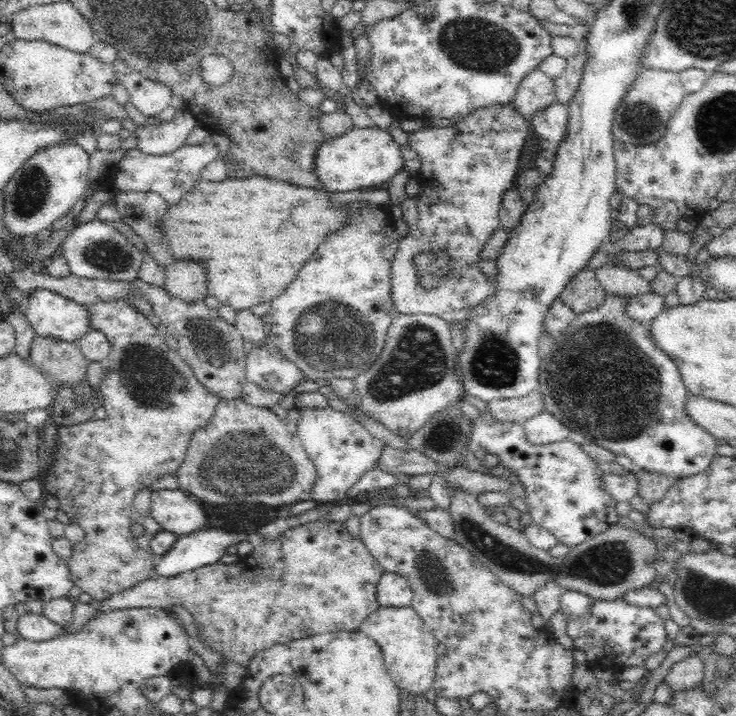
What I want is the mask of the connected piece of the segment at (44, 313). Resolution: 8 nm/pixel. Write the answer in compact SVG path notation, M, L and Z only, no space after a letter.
M44 289L27 294L26 299L25 317L38 337L72 342L91 330L86 305Z

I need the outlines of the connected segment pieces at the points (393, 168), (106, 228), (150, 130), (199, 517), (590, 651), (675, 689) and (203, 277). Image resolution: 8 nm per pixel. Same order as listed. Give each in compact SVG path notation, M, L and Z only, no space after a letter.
M353 126L348 132L337 136L329 137L323 142L315 154L315 169L317 177L323 184L323 188L329 192L348 192L349 190L377 188L382 182L386 182L403 167L400 145L392 138L392 135L384 129L376 126L370 128L358 128Z
M94 219L79 224L69 232L68 237L60 245L62 257L68 262L72 274L80 278L112 281L134 281L142 267L143 255L124 234L114 229L112 223Z
M191 111L177 112L169 121L154 125L155 118L147 118L143 127L137 126L134 136L137 138L137 148L151 154L168 154L181 146L186 145L186 138L194 126L196 117Z
M157 489L151 493L149 516L160 524L160 528L182 536L204 526L204 510L182 489Z
M565 590L559 608L567 620L567 634L573 640L573 648L583 650L588 662L596 662L606 668L644 666L644 660L663 650L666 642L664 619L653 608L632 606L621 598L595 599L577 590Z
M693 653L674 663L664 681L667 682L670 694L678 694L688 690L694 691L694 687L700 684L702 678L704 678L702 659Z
M173 260L165 268L163 290L186 302L202 302L209 295L207 270L203 262Z

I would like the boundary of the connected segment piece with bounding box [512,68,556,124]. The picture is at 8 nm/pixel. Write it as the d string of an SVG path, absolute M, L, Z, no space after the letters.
M536 68L520 81L512 105L529 124L531 116L554 101L556 101L555 81Z

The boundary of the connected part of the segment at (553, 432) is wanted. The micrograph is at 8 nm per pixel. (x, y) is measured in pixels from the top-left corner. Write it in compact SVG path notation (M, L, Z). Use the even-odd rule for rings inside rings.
M542 411L523 423L523 429L530 444L546 445L568 439L570 430L551 412Z

